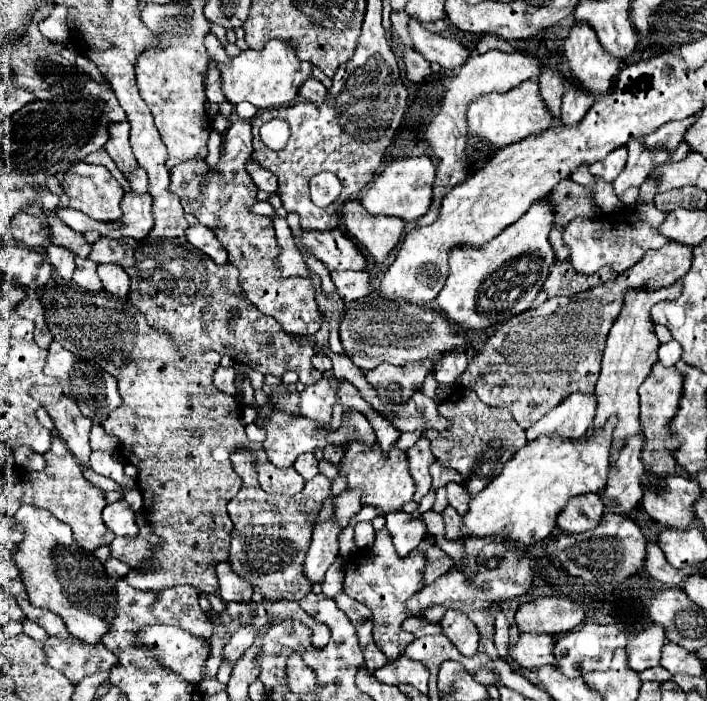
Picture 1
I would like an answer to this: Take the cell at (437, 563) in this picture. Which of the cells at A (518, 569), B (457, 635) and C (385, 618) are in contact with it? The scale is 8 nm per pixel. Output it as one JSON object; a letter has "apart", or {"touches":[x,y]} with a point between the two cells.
{"A":{"touches":[438,577]},"B":"apart","C":{"touches":[423,566]}}

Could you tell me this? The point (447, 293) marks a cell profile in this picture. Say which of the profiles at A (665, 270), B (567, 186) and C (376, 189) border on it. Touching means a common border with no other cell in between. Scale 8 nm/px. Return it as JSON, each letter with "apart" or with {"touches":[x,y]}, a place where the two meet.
{"A":{"touches":[510,318]},"B":{"touches":[552,210]},"C":"apart"}

